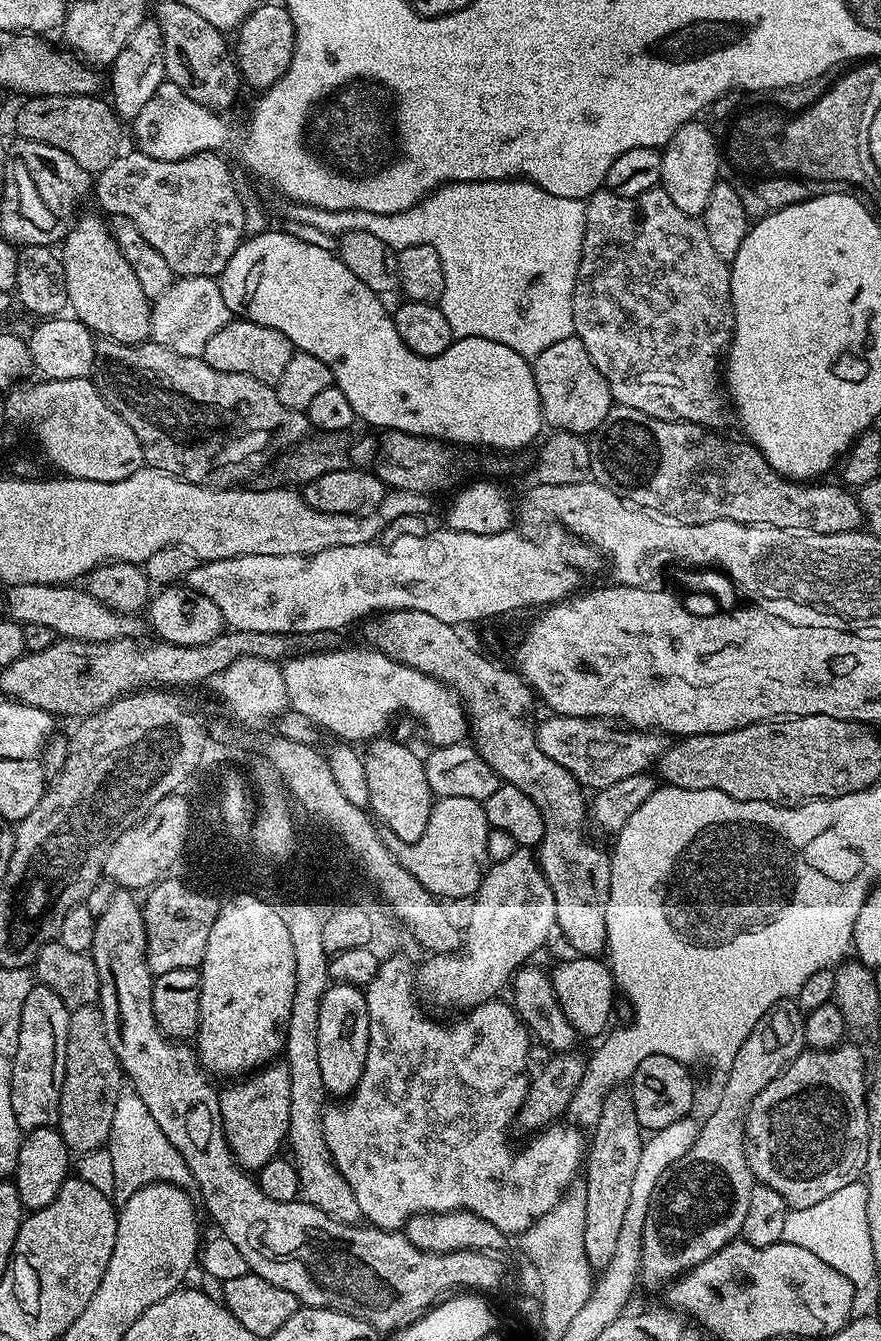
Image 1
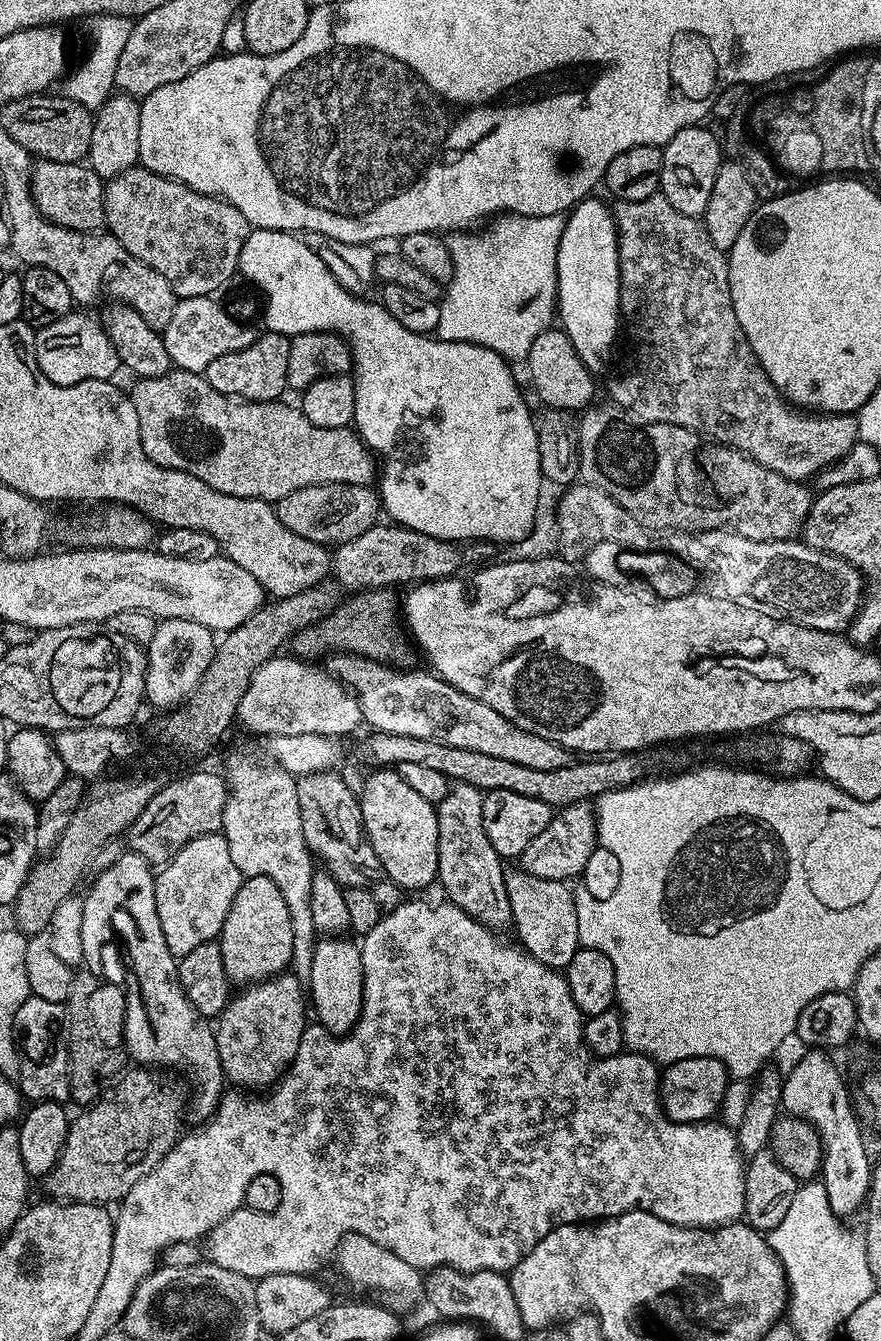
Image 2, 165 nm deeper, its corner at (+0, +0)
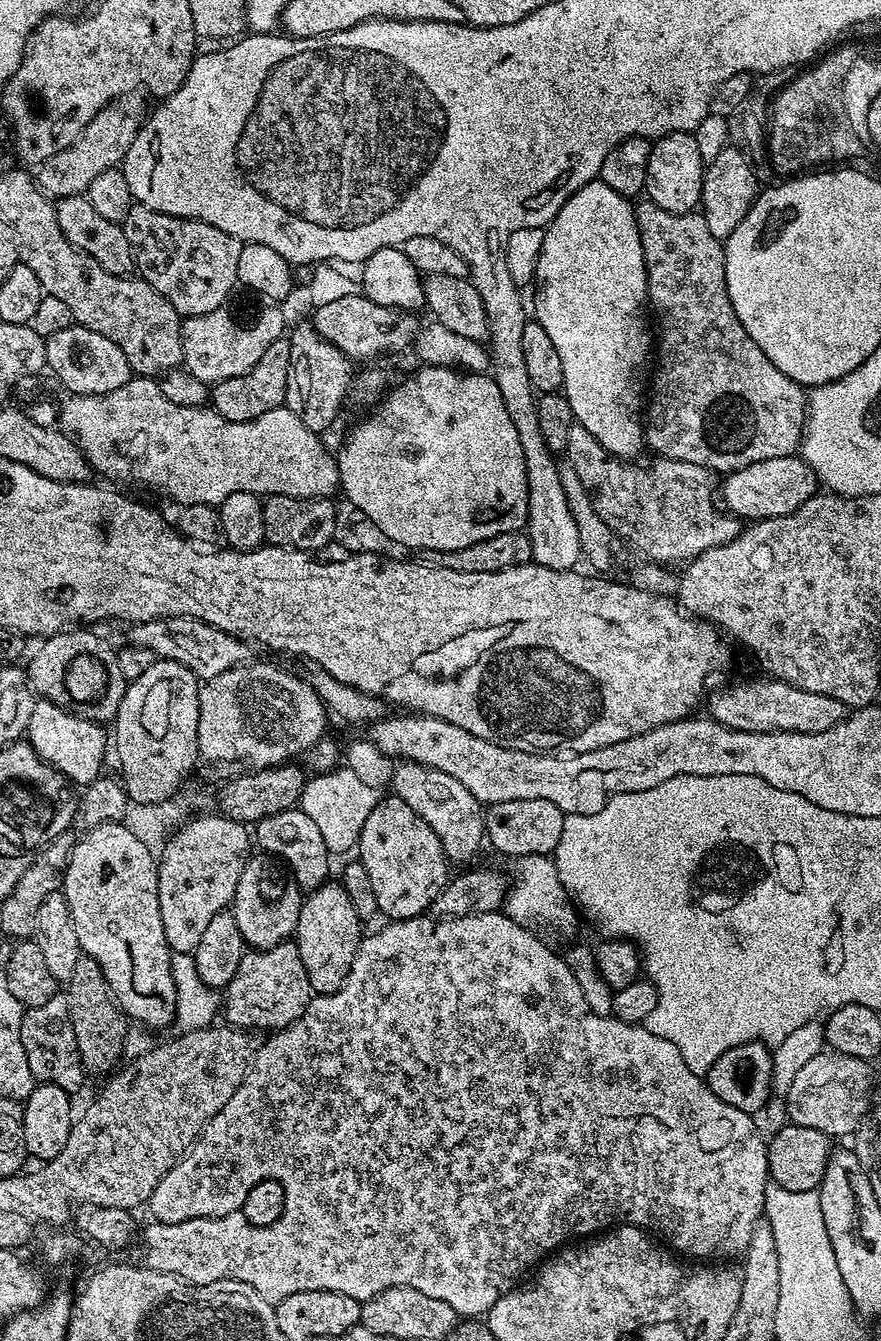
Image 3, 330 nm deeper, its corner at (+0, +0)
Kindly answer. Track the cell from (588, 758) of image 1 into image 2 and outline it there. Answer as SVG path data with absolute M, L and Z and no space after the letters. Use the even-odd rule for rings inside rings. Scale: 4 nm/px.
M332 654L323 671L335 676L345 688L356 693L360 704L360 714L369 729L390 734L406 734L406 738L426 738L434 742L442 742L446 746L458 746L458 750L474 750L478 754L490 754L490 758L506 758L506 762L518 762L518 766L530 766L530 770L558 770L570 763L568 749L550 742L546 738L538 738L538 734L530 734L518 726L514 726L498 710L490 710L486 702L478 698L470 698L470 694L462 694L454 686L441 680L431 671L404 672L403 667L393 666L379 660L368 660L365 656L351 654Z

